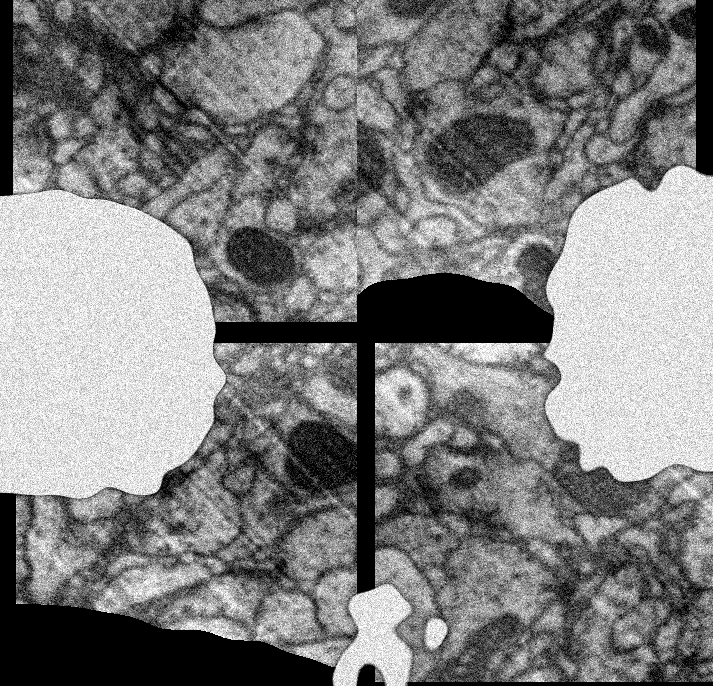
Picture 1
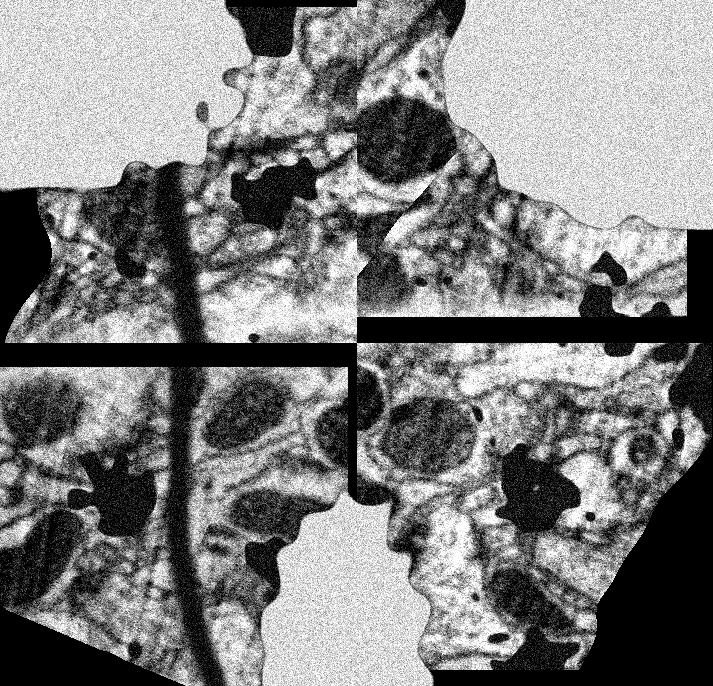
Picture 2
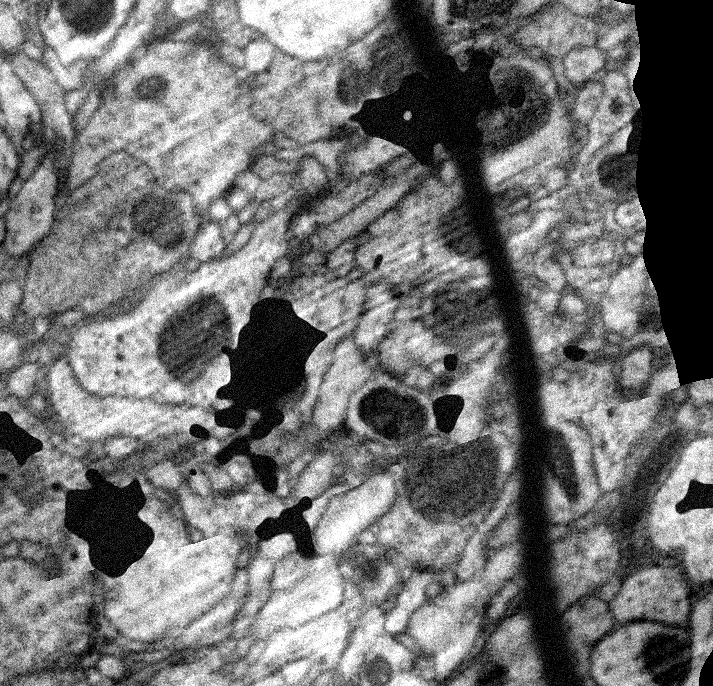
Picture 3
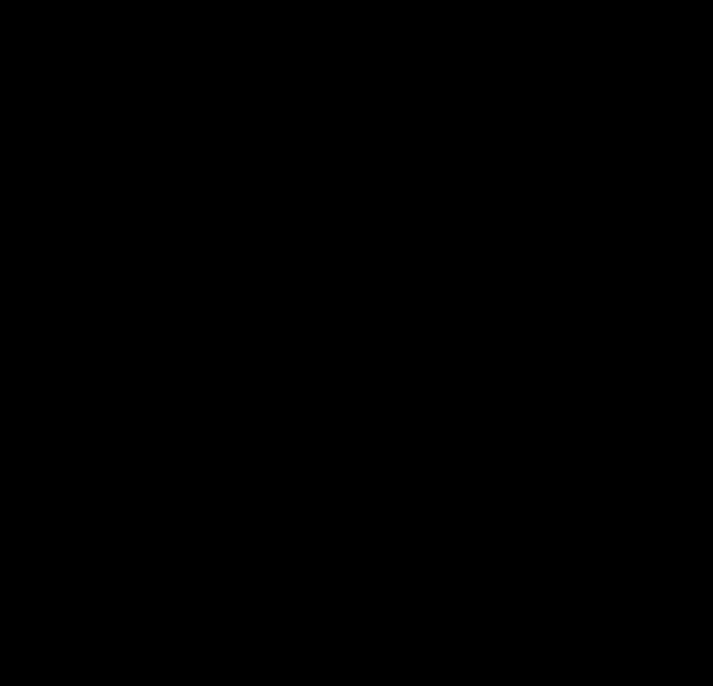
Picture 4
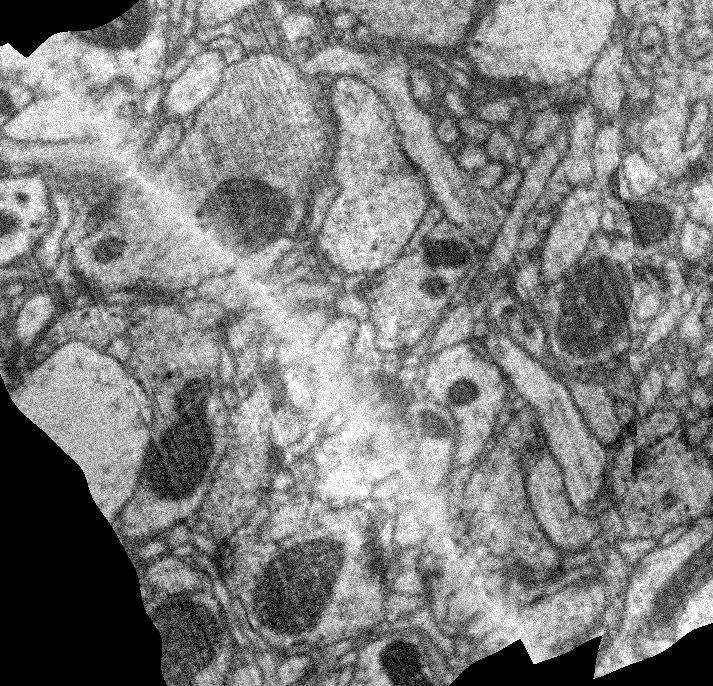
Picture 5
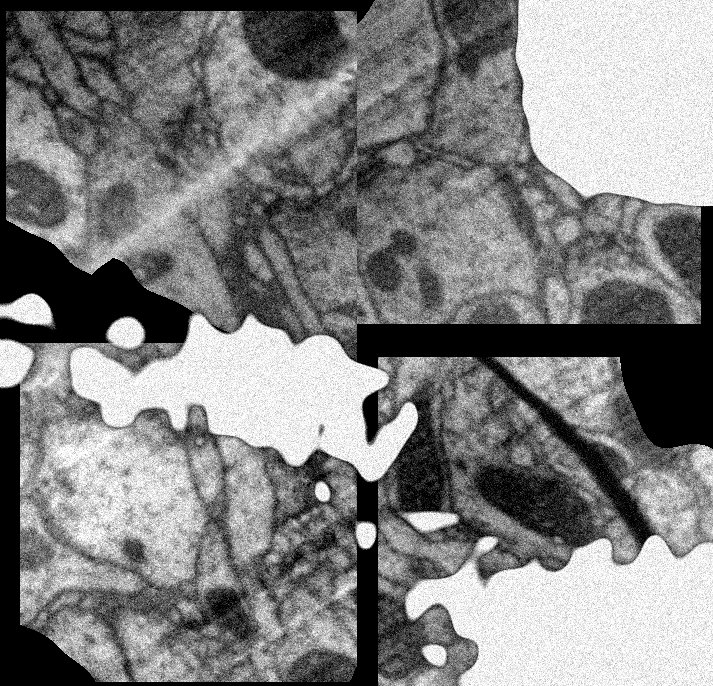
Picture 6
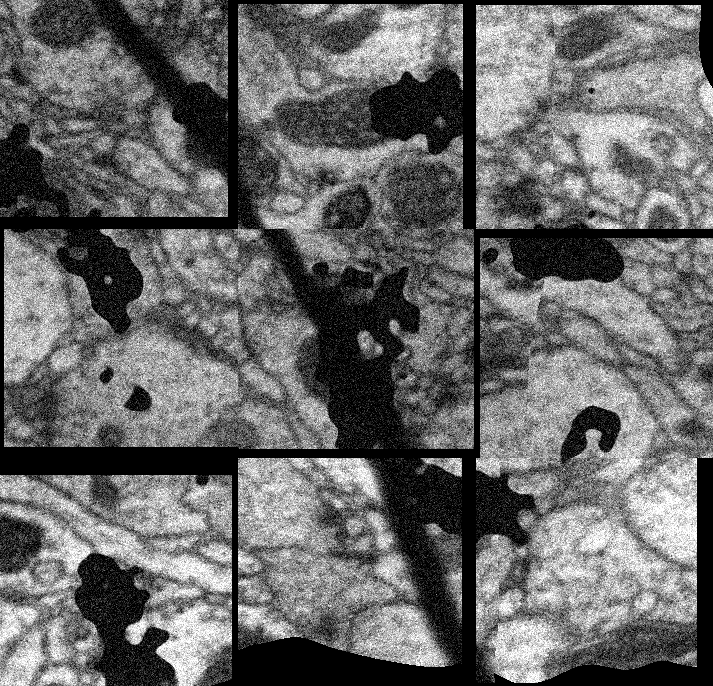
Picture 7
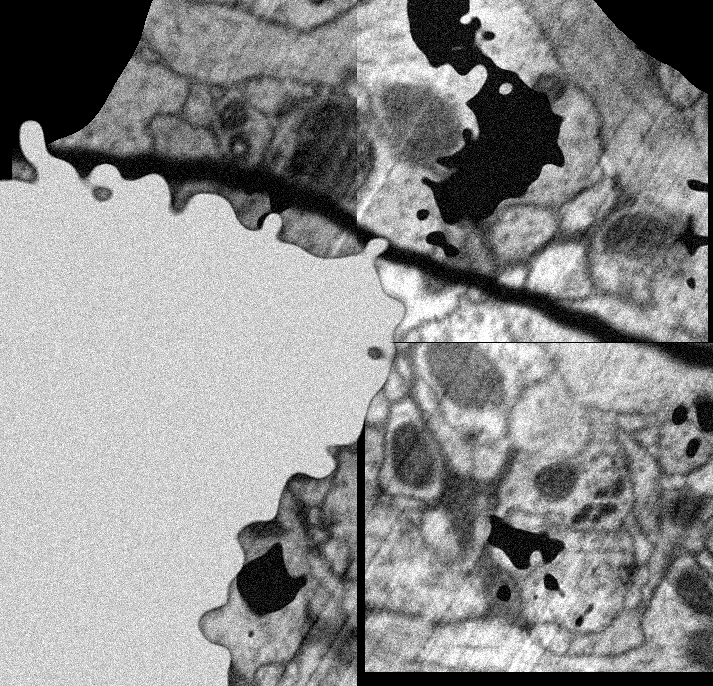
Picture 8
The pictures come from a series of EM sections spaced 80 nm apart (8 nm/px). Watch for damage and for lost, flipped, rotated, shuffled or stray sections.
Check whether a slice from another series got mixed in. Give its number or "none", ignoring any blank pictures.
8

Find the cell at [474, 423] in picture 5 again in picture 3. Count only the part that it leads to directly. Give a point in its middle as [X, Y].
[408, 346]

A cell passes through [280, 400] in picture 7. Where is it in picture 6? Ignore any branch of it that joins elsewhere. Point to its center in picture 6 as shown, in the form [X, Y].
[555, 293]

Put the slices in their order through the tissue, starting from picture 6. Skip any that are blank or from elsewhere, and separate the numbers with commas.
6, 7, 2, 3, 5, 1

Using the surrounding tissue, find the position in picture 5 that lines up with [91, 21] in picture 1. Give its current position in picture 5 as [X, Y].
[397, 42]

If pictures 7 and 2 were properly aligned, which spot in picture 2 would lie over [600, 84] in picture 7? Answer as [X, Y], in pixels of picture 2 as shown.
[543, 552]

